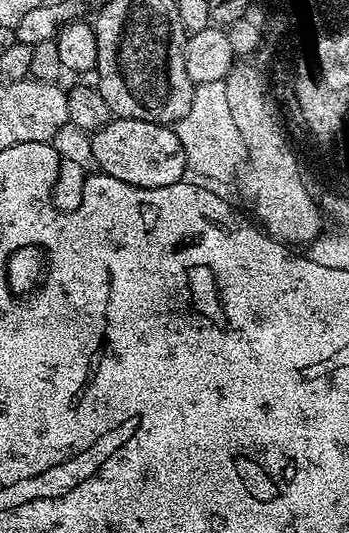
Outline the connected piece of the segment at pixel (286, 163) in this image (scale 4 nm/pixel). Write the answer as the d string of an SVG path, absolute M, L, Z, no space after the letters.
M233 66L232 72L224 80L226 101L230 104L230 114L236 116L244 138L253 148L252 161L242 168L240 183L246 194L252 198L252 207L256 210L255 218L259 226L267 231L273 239L279 239L285 245L307 245L317 239L325 230L326 223L317 216L311 199L301 187L296 164L284 144L284 136L277 127L276 115L272 103L269 103L270 83L256 67Z

